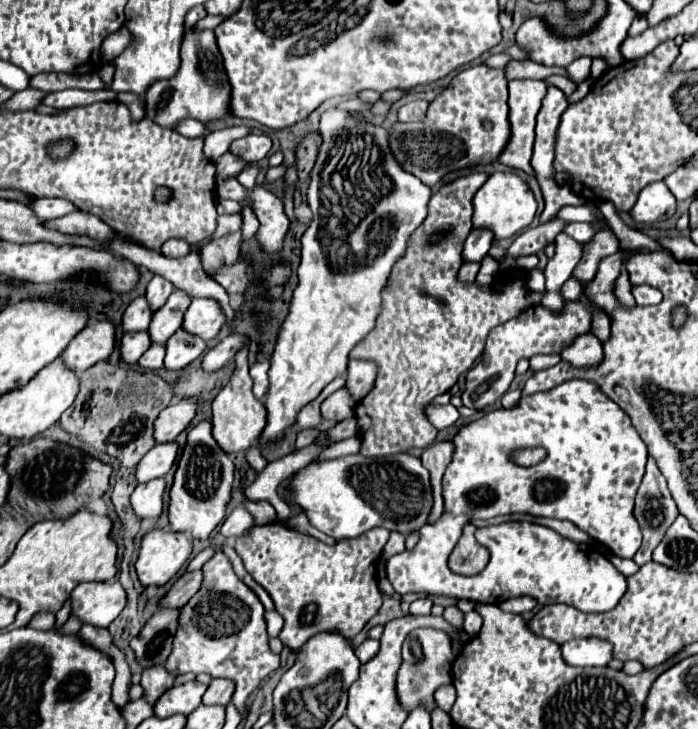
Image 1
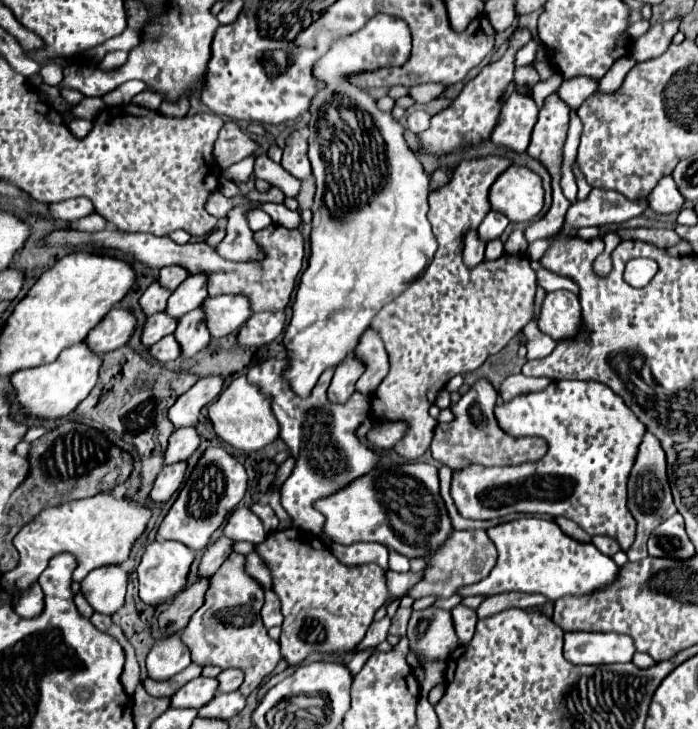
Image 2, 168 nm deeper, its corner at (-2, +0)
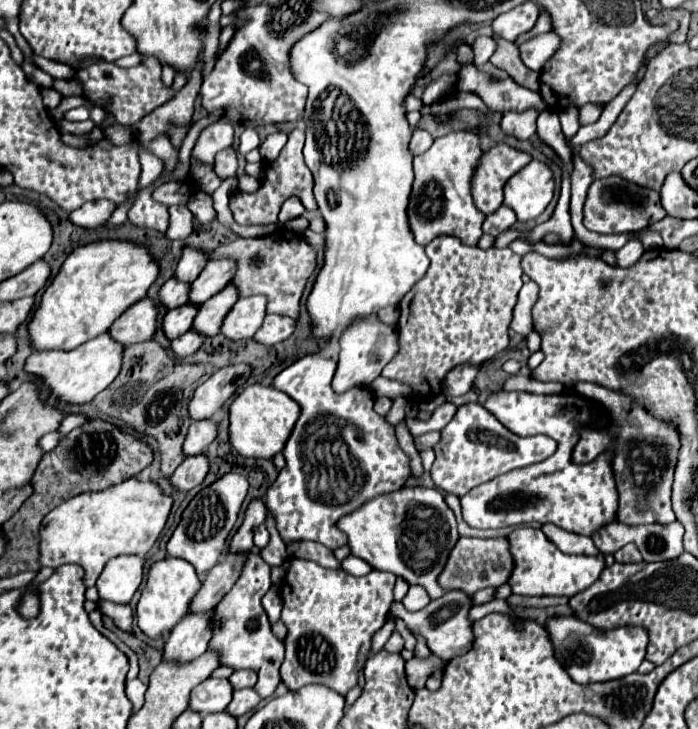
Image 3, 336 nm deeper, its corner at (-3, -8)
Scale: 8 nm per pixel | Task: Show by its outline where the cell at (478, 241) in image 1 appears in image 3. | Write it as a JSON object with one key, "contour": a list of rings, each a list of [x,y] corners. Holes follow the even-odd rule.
{"contour":[[[501,205],[495,213],[487,215],[487,219],[485,219],[485,223],[483,223],[483,233],[493,235],[493,237],[499,237],[499,235],[505,233],[515,221],[517,221],[517,219],[515,219],[515,213],[513,213],[509,207]]]}

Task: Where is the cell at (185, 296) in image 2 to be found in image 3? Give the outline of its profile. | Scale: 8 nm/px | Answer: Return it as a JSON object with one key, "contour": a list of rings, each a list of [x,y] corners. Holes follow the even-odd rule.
{"contour":[[[231,259],[209,261],[205,265],[205,269],[201,271],[201,275],[191,283],[189,303],[199,307],[203,301],[211,299],[215,293],[219,293],[223,287],[227,287],[233,273],[235,273],[235,267],[233,267]]]}

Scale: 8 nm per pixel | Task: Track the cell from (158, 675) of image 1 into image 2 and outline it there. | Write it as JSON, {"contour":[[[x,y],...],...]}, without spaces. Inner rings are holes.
{"contour":[[[180,633],[156,641],[152,651],[148,653],[148,659],[146,659],[148,675],[152,679],[174,677],[188,665],[190,665],[190,651],[182,643]]]}

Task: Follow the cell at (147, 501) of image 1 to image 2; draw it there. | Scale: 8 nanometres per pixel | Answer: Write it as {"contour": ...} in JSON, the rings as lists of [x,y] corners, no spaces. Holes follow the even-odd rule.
{"contour":[[[180,461],[180,463],[174,463],[174,465],[166,465],[162,469],[162,473],[158,475],[158,479],[154,481],[154,489],[150,493],[152,501],[156,501],[156,503],[168,501],[174,495],[174,491],[180,487],[180,483],[184,479],[184,473],[186,473],[186,467],[188,467],[186,461]]]}

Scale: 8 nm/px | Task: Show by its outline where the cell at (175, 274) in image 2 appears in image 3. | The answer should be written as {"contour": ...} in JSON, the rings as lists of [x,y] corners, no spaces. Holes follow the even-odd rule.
{"contour":[[[185,249],[173,277],[177,281],[191,283],[191,281],[195,281],[199,277],[199,273],[203,271],[205,265],[207,265],[207,255],[205,253],[199,253],[195,249]]]}

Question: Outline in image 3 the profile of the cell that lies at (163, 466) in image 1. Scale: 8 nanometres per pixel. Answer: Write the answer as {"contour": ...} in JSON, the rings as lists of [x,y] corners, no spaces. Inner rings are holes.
{"contour":[[[193,421],[189,427],[189,433],[183,443],[183,453],[185,457],[191,455],[201,455],[207,445],[217,437],[217,427],[211,421]]]}

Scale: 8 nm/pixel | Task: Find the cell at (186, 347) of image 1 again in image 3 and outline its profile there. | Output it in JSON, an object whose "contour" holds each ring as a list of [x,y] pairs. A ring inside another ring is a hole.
{"contour":[[[227,285],[223,291],[213,295],[199,307],[197,317],[193,321],[193,329],[197,329],[197,333],[205,333],[205,339],[215,337],[235,301],[237,301],[237,289],[233,285]]]}

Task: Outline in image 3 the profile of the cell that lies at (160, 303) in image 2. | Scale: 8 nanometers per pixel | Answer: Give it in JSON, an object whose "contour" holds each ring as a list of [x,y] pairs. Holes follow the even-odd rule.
{"contour":[[[169,279],[159,289],[159,301],[167,309],[175,309],[175,307],[185,305],[187,303],[187,295],[189,295],[189,285],[187,283],[179,283],[175,279]]]}

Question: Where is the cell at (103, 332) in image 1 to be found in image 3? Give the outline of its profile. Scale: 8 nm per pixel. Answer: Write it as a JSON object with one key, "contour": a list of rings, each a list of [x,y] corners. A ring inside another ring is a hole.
{"contour":[[[145,297],[131,305],[109,329],[113,341],[119,345],[133,345],[141,341],[149,341],[157,329],[157,307],[155,303]]]}

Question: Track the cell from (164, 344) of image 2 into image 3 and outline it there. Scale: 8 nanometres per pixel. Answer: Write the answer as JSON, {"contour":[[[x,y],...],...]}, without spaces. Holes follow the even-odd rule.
{"contour":[[[189,329],[185,335],[181,335],[181,337],[177,337],[177,339],[171,341],[171,351],[173,351],[177,357],[185,359],[185,357],[193,355],[193,353],[201,347],[201,343],[203,343],[203,337],[201,337],[197,331]]]}

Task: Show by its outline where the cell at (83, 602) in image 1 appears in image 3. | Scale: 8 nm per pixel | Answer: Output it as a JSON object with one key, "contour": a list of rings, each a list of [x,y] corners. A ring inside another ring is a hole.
{"contour":[[[121,555],[109,561],[97,579],[99,599],[127,605],[143,581],[143,559],[137,555]]]}

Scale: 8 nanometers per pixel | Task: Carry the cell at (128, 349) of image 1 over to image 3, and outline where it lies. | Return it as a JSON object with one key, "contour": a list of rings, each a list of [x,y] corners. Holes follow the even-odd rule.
{"contour":[[[189,303],[167,311],[165,317],[163,317],[163,323],[161,323],[161,329],[163,329],[165,337],[173,341],[173,339],[181,337],[181,333],[187,333],[191,329],[195,313],[197,313],[197,307],[193,307]]]}

